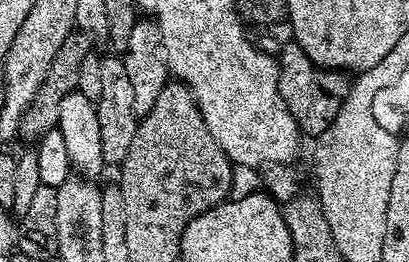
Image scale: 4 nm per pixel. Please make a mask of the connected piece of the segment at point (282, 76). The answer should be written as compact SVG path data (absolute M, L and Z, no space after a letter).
M294 42L286 44L279 51L277 63L277 90L281 94L281 102L289 114L293 114L300 133L318 134L325 131L333 118L337 118L337 110L341 110L351 89L352 81L348 73L333 68L319 68L311 61L309 54L305 54L305 50L301 50L301 46Z

